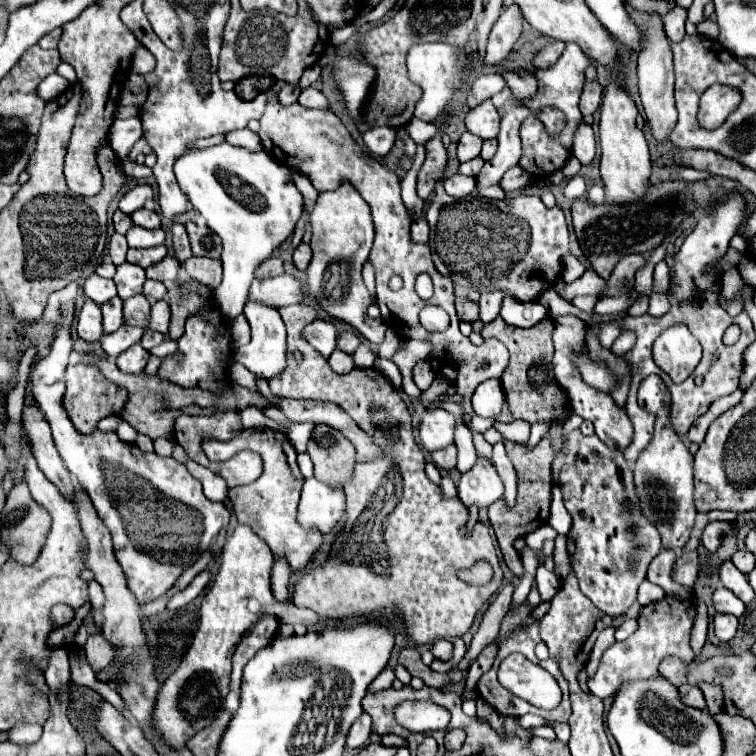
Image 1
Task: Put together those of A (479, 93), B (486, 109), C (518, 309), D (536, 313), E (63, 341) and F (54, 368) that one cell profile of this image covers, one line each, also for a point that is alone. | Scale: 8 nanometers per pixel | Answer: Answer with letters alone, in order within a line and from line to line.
A
B
C D
E F

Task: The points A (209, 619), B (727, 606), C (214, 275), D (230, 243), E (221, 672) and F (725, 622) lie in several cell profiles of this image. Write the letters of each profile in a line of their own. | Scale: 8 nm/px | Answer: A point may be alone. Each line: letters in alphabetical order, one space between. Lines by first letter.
A E
B
C
D
F

